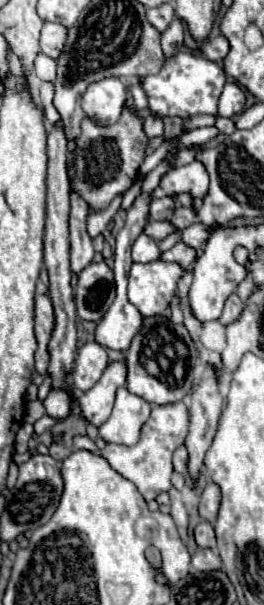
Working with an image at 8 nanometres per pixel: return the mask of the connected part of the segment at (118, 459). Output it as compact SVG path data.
M183 402L153 406L149 420L141 428L141 440L135 446L113 446L107 444L101 456L109 462L109 466L119 472L125 480L133 482L145 500L155 500L161 492L169 492L171 488L171 454L185 442L189 430L189 412Z

